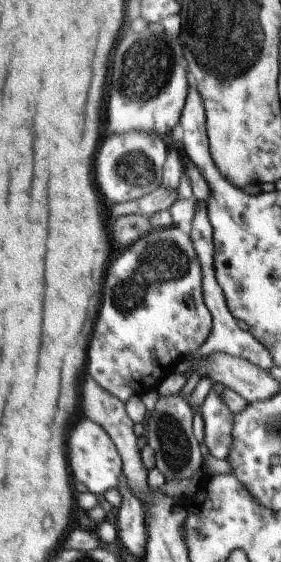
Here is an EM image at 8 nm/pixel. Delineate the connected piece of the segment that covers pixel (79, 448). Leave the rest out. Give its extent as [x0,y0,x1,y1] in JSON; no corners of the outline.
[68,419,125,496]

